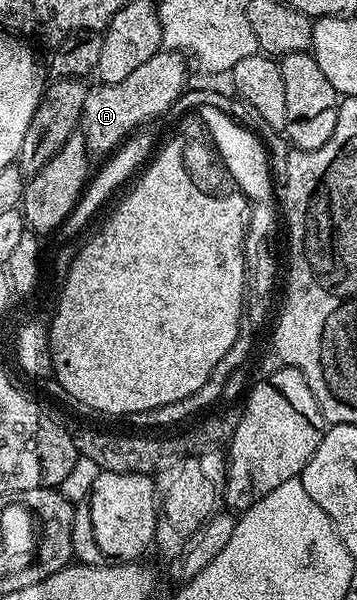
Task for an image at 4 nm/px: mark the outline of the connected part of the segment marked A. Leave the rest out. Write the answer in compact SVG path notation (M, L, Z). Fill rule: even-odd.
M160 50L148 58L148 62L136 66L128 78L111 84L98 82L95 88L94 85L87 87L80 121L87 152L99 158L109 157L131 133L154 122L150 120L157 116L166 116L187 87L186 61L187 57L181 51Z

